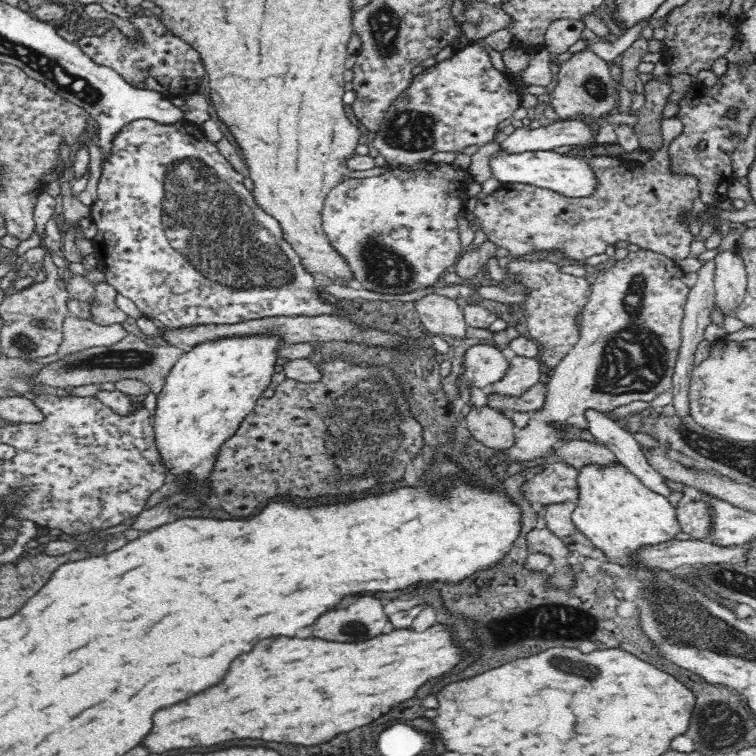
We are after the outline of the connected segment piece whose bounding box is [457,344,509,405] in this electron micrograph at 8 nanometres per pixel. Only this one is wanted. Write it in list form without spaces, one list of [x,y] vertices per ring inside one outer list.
[[[473,344],[464,354],[463,371],[457,380],[459,398],[469,405],[470,386],[484,389],[498,382],[508,367],[509,363],[498,347]]]

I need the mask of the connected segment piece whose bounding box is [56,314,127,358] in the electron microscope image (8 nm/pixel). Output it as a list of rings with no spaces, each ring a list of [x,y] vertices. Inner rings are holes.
[[[70,314],[63,320],[63,339],[56,357],[92,347],[111,347],[119,343],[126,334],[121,323],[102,326]]]

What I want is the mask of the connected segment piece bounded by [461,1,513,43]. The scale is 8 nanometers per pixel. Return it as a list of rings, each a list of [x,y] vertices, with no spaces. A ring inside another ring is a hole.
[[[474,1],[471,6],[482,16],[482,22],[479,25],[474,25],[467,20],[461,25],[462,31],[471,43],[477,43],[479,39],[487,37],[496,30],[509,28],[509,24],[513,21],[498,5]]]

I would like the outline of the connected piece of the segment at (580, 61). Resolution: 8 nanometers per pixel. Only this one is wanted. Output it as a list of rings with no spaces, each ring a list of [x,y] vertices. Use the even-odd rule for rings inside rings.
[[[584,49],[574,53],[562,64],[557,74],[554,91],[545,100],[555,110],[557,116],[566,120],[578,114],[588,115],[595,120],[613,113],[618,106],[618,92],[610,75],[608,63],[593,51]]]

